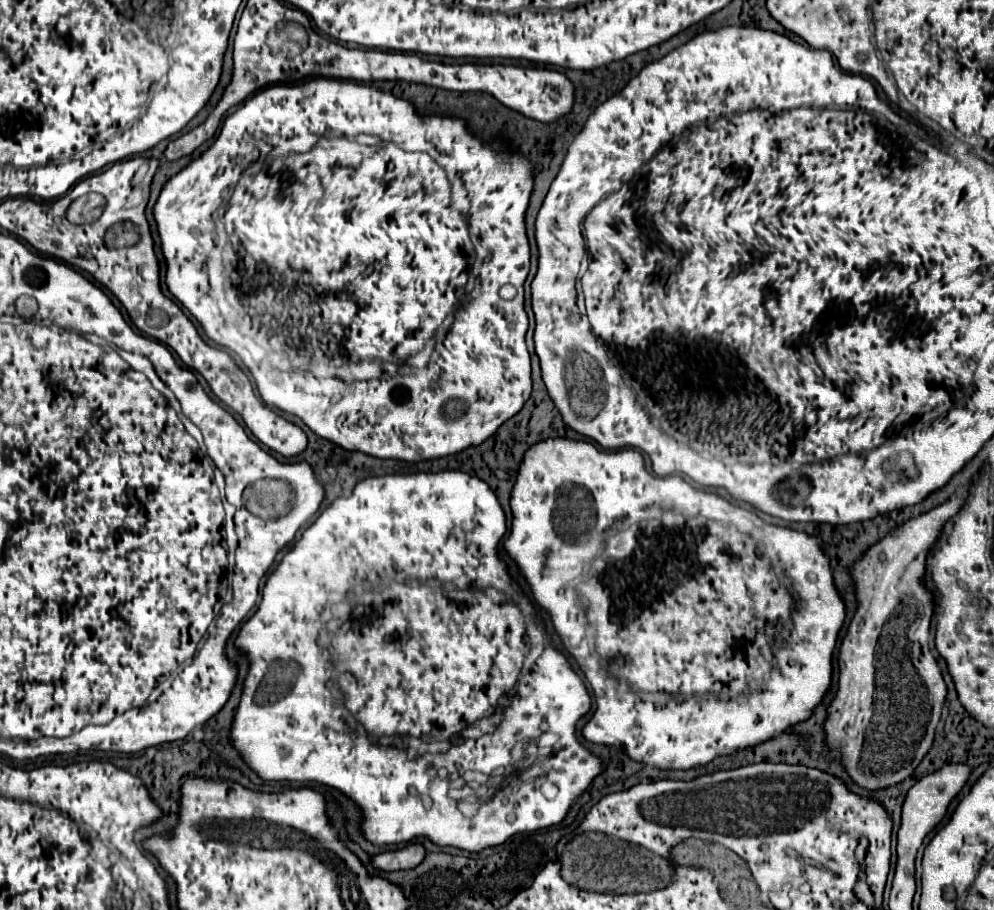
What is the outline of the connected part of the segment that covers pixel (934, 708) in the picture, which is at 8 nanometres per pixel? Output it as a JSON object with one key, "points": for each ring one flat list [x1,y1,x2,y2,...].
{"points":[[952,496,948,502,934,510,908,520,890,536,874,544,862,560,852,568,856,582,858,610,848,626,848,634,840,648,840,680,838,692,828,708,826,736,828,746,842,750,842,764,850,778,868,790,878,790,902,782,912,776,922,756,930,750,934,730,940,722,942,704,946,698,946,684,940,666,930,652,930,618,932,618,932,594,920,584,924,574,924,560,930,546,936,542,944,522,958,512,962,496]]}

